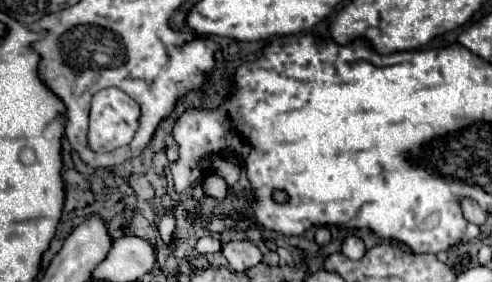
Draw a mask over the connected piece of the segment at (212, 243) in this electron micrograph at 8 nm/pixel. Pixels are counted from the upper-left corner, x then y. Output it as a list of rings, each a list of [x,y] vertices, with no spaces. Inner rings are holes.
[[[207,236],[198,239],[195,250],[201,255],[207,255],[219,252],[221,250],[221,247],[222,243],[219,239]]]

